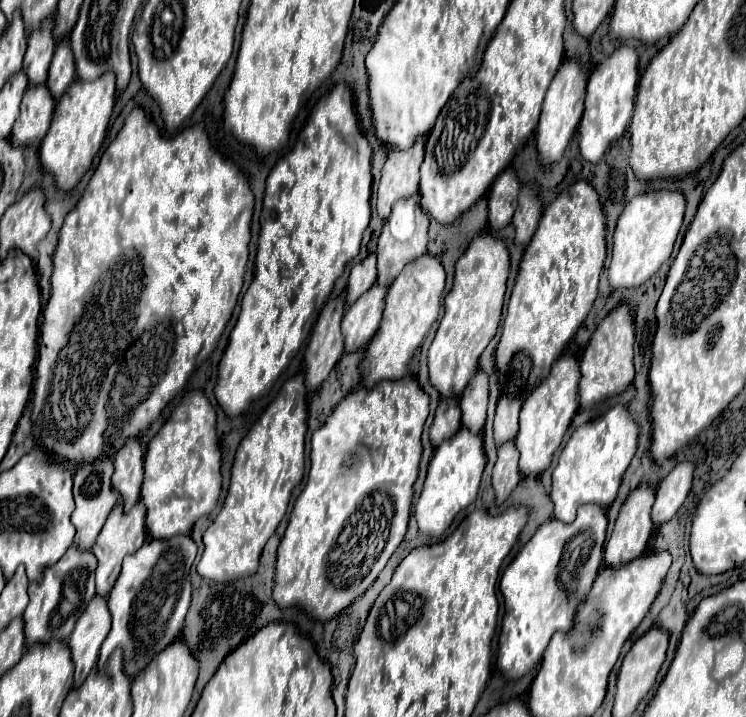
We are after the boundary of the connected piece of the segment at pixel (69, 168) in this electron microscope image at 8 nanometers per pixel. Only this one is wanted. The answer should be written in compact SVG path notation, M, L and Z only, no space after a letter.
M107 71L93 83L81 83L79 79L75 79L63 93L63 99L57 101L53 123L41 141L39 157L43 167L55 175L59 189L73 189L83 173L91 167L91 161L105 139L109 117L115 105L115 93L115 75Z

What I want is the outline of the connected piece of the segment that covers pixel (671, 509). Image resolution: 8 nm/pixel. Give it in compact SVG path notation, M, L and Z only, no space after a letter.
M689 461L677 463L673 467L673 471L659 483L657 499L655 499L653 513L651 513L655 525L663 525L675 517L675 513L683 505L685 497L689 495L693 471L695 471L693 463L689 463Z

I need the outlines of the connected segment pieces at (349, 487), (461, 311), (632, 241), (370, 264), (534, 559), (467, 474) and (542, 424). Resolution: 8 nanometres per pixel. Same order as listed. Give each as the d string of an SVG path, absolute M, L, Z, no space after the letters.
M405 377L401 381L377 383L371 389L367 389L367 387L353 389L333 409L333 413L327 417L325 425L319 427L313 433L313 439L311 439L311 469L309 469L309 475L307 475L307 483L305 483L305 489L301 491L301 495L297 497L295 505L293 505L287 531L285 531L285 535L281 539L279 549L277 549L277 575L275 575L273 599L275 599L275 603L279 607L301 605L315 619L327 621L327 619L335 617L337 613L341 613L345 607L349 607L359 595L363 595L371 587L371 583L381 573L381 569L385 567L385 563L389 561L389 557L393 555L393 551L399 547L399 543L403 541L403 537L407 533L407 523L409 523L409 515L411 515L413 485L415 485L417 471L419 471L419 461L421 461L421 433L423 433L423 425L425 425L427 415L429 415L429 397L425 395L425 391L419 387L419 383L413 377Z
M479 233L455 265L455 283L445 297L445 315L429 347L429 381L443 397L459 399L499 321L509 277L509 251L503 239Z
M649 191L633 197L619 215L613 257L609 265L609 281L613 289L633 289L643 285L669 259L685 213L685 197L681 191Z
M367 255L361 263L351 269L347 283L347 305L353 305L377 279L377 259L375 255Z
M583 505L569 525L557 519L543 523L505 569L499 581L505 599L505 615L499 635L501 651L497 653L497 665L501 665L501 671L509 679L521 679L541 661L553 633L571 629L575 607L583 601L601 569L605 531L605 509L599 505Z
M461 427L451 439L443 441L435 449L435 455L429 463L427 479L423 485L423 493L415 505L415 519L419 523L421 535L439 537L451 525L455 515L475 501L483 469L485 469L483 437L467 431L467 427Z
M563 353L555 361L555 367L551 367L551 375L547 375L547 379L543 379L543 383L539 383L539 387L535 387L535 391L531 391L529 397L525 399L519 419L519 433L515 437L517 449L521 453L519 459L521 473L539 477L549 467L553 453L561 445L561 439L573 415L579 409L577 385L579 385L579 361L571 353Z

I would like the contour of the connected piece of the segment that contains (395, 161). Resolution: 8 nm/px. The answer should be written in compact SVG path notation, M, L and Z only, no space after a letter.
M425 135L417 139L407 151L391 149L381 171L381 183L377 191L377 215L387 219L391 207L399 199L407 199L419 189L419 167L425 153Z

